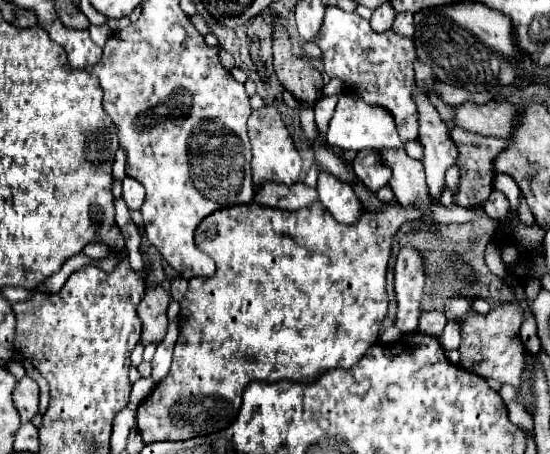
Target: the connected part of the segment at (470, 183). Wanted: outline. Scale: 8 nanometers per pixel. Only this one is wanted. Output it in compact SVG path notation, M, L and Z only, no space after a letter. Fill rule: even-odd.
M449 129L449 137L457 145L457 151L459 151L457 167L461 171L459 189L457 189L457 193L453 193L453 203L459 207L481 207L493 191L493 177L495 177L493 161L497 157L497 153L501 153L501 149L505 149L507 139L485 137L485 135L469 133L465 129Z

